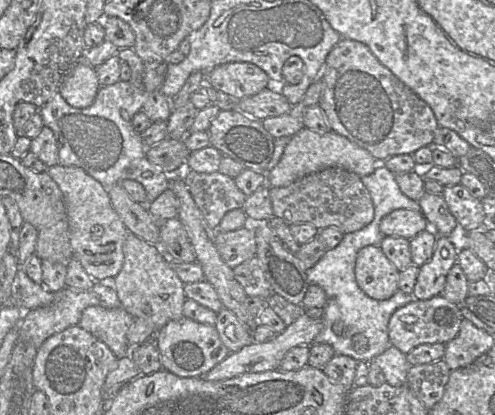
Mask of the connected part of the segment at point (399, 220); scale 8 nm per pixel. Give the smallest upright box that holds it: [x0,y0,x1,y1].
[380,209,429,239]

